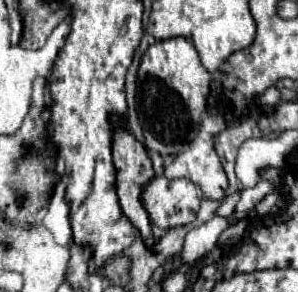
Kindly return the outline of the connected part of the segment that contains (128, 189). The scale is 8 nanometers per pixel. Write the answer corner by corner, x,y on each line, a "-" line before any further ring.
113,117
111,119
113,125
115,125
115,137
113,137
113,161
115,161
115,169
117,169
117,195
119,195
119,205
125,213
125,217
133,223
133,227
141,233
143,241
147,247
151,247
155,243
155,235
153,235
153,225
151,225
151,219
149,219
149,213
147,209
143,207
143,201
141,201
141,193
143,193
143,187
155,177
153,173
153,165
151,165
151,159
147,157
145,153
145,147
125,129
121,127
121,123
117,123
119,119

